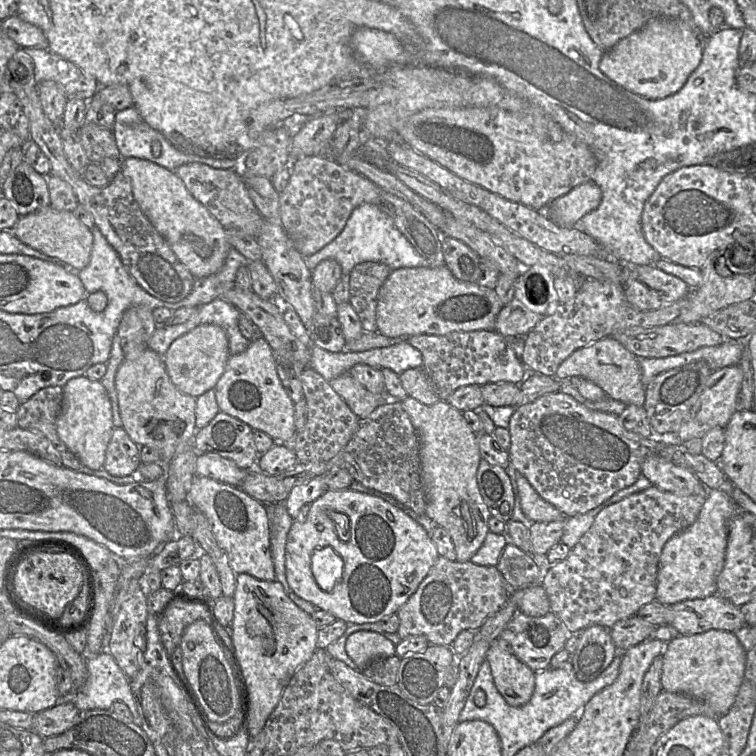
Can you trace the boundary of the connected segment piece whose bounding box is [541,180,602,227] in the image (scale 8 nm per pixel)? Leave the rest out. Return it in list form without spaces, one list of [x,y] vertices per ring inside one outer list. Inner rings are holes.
[[[591,180],[554,199],[541,212],[560,226],[573,227],[582,217],[598,207],[601,195],[600,187]]]

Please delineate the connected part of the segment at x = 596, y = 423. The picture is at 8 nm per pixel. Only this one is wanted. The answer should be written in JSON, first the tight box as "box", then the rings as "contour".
{"box":[508,393,735,517],"contour":[[[548,393],[535,401],[516,407],[510,418],[508,430],[511,436],[510,463],[523,475],[536,492],[547,502],[560,510],[565,517],[584,514],[613,496],[616,492],[631,486],[641,473],[643,461],[651,455],[663,457],[675,465],[691,471],[709,489],[725,492],[732,497],[735,485],[721,467],[703,454],[691,454],[673,437],[645,438],[624,428],[619,416],[591,410],[577,402],[570,395]]]}

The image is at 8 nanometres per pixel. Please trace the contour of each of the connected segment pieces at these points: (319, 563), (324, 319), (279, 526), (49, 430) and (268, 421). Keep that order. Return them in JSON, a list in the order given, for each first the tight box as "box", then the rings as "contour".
[{"box":[311,546,343,592],"contour":[[[326,546],[313,552],[311,568],[319,588],[331,592],[342,579],[343,560],[332,547]]]},{"box":[307,312,345,352],"contour":[[[316,312],[307,329],[311,344],[329,352],[341,352],[345,345],[343,329],[337,316]]]},{"box":[265,502,318,615],"contour":[[[285,502],[265,504],[270,524],[271,552],[275,566],[275,580],[282,584],[287,596],[304,612],[312,615],[318,608],[295,595],[286,578],[285,551],[287,536],[293,523]]]},{"box":[16,387,80,471],"contour":[[[46,387],[20,404],[16,412],[17,427],[41,432],[58,452],[61,464],[68,469],[79,471],[80,460],[59,439],[56,418],[61,408],[63,387]]]},{"box":[214,338,296,445],"contour":[[[264,338],[251,342],[244,352],[229,357],[214,390],[220,411],[245,422],[253,430],[266,433],[275,443],[290,445],[296,434],[294,403],[277,375],[273,350]]]}]

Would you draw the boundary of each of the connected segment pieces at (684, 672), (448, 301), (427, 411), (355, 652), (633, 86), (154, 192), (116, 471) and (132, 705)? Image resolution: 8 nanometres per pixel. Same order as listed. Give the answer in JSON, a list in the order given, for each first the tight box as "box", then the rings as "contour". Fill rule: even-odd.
[{"box":[661,631,746,718],"contour":[[[729,631],[678,635],[666,644],[661,654],[662,690],[701,700],[720,718],[728,713],[744,680],[746,653],[735,634]]]},{"box":[377,265,502,337],"contour":[[[446,265],[391,270],[377,299],[377,331],[387,337],[494,330],[502,307],[495,289],[458,280]]]},{"box":[401,396,490,562],"contour":[[[411,396],[401,401],[419,438],[425,514],[447,530],[455,546],[457,560],[468,562],[482,546],[489,532],[490,511],[480,493],[477,472],[481,455],[475,434],[463,412],[447,401],[424,405]]]},{"box":[345,631,396,671],"contour":[[[358,631],[348,637],[345,649],[357,668],[362,671],[378,658],[395,655],[396,646],[376,632]]]},{"box":[599,18,703,99],"contour":[[[654,18],[604,51],[599,69],[608,78],[646,99],[662,99],[680,90],[702,59],[703,39],[673,18]]]},{"box":[121,157,231,279],"contour":[[[136,157],[124,159],[121,171],[130,179],[133,196],[144,215],[192,276],[199,279],[218,272],[231,248],[226,231],[192,196],[176,173]]]},{"box":[104,427,141,477],"contour":[[[114,427],[106,449],[104,470],[115,477],[136,475],[141,463],[139,446],[131,440],[123,427]]]},{"box":[68,651,140,726],"contour":[[[108,651],[86,658],[88,679],[81,692],[71,693],[68,700],[78,710],[111,710],[116,701],[123,702],[131,711],[133,722],[140,726],[140,712],[131,691],[129,679]]]}]

